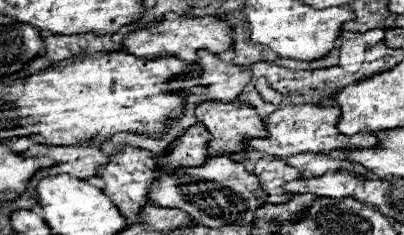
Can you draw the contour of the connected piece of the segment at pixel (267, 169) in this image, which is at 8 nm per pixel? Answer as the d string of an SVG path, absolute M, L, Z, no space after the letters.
M262 158L258 160L256 174L260 178L260 198L272 204L284 204L290 200L290 192L284 190L284 184L290 180L302 178L302 172L288 166L280 158Z

